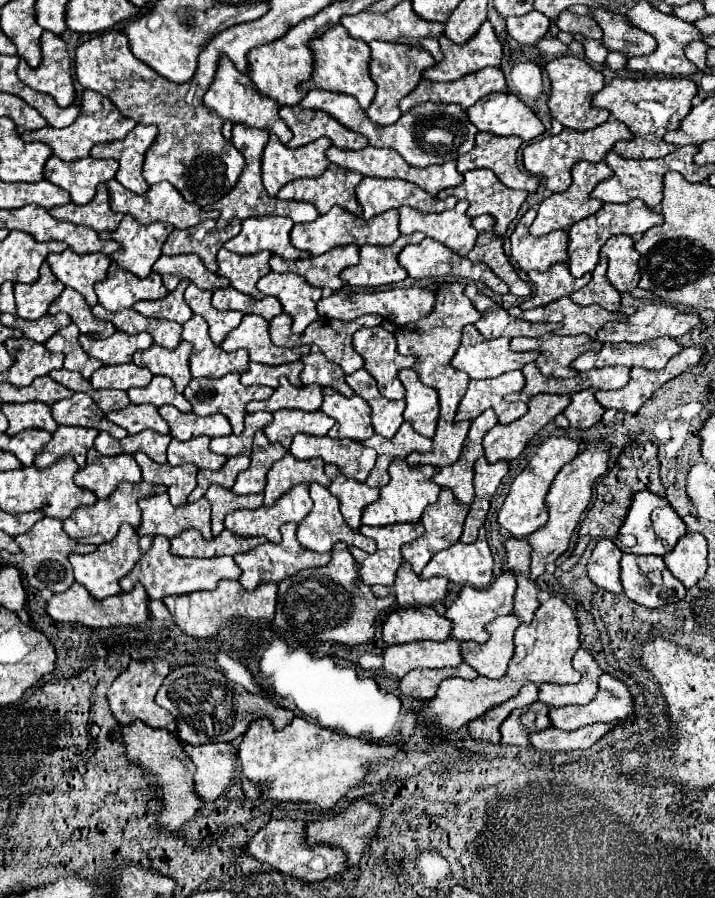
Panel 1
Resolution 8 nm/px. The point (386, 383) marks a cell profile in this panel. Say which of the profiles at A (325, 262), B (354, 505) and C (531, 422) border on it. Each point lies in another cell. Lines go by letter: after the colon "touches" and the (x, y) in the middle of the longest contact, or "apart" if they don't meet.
A: apart
B: apart
C: apart

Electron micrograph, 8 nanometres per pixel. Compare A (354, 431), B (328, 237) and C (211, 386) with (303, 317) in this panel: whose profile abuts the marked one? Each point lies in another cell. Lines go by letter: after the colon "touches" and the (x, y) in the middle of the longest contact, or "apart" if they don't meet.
A: apart
B: apart
C: apart

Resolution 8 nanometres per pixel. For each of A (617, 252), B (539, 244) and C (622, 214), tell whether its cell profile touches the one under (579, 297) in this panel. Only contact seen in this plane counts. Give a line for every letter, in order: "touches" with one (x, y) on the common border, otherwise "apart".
A: touches (607, 275)
B: apart
C: touches (596, 264)

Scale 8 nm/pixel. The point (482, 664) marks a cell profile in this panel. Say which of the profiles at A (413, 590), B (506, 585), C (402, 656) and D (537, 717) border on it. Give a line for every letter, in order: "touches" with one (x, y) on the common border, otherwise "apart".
A: apart
B: touches (487, 630)
C: touches (460, 652)
D: apart

